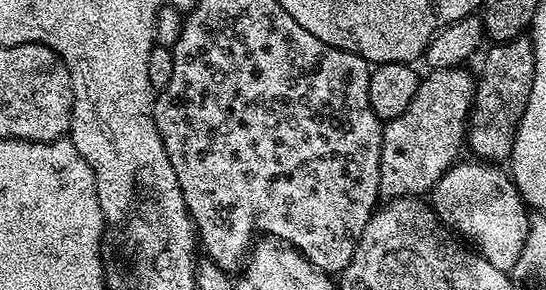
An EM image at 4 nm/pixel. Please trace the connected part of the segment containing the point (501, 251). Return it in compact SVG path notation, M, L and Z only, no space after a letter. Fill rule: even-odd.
M479 159L464 160L457 160L445 171L442 179L438 179L436 186L430 190L430 204L453 234L463 238L486 259L486 263L511 274L526 243L530 209L521 199L515 181L505 170L504 173L500 170L503 168L499 164Z

